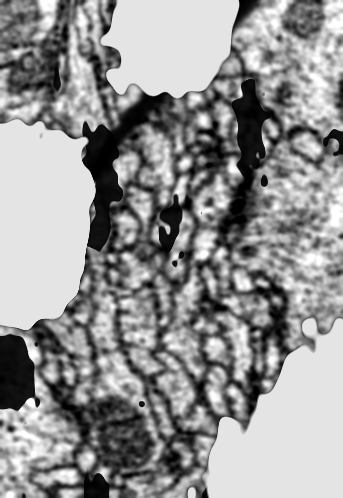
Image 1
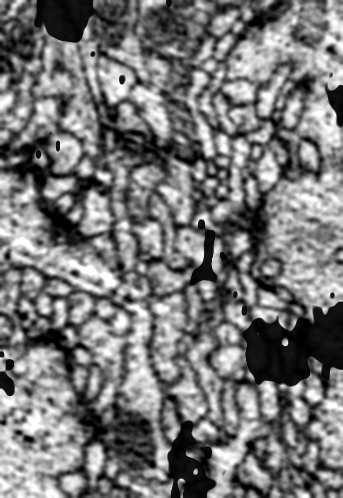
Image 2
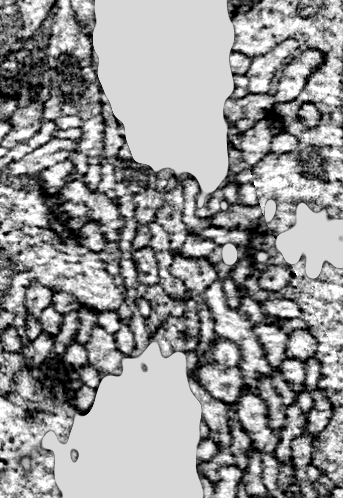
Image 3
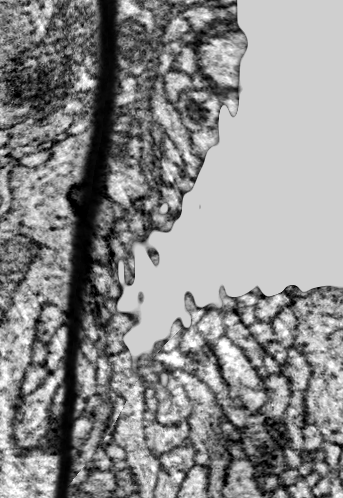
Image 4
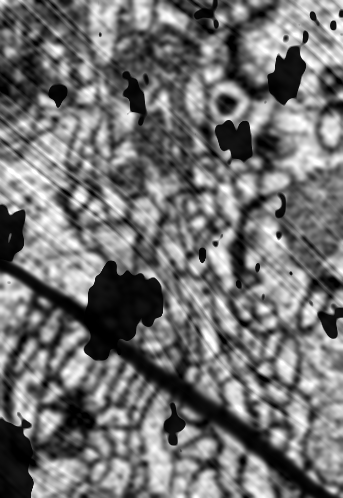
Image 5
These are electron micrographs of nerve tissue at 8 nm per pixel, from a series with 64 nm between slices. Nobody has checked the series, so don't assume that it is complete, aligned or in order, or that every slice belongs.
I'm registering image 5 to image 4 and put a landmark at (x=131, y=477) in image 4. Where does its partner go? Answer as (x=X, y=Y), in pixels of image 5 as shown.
(x=147, y=472)

